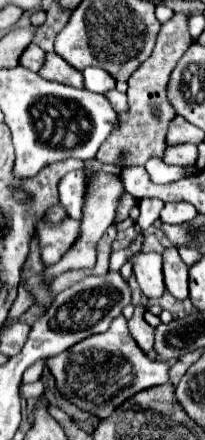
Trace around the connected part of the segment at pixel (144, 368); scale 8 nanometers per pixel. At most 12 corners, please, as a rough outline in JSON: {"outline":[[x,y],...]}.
{"outline":[[126,318],[48,358],[56,392],[102,422],[168,382]]}

